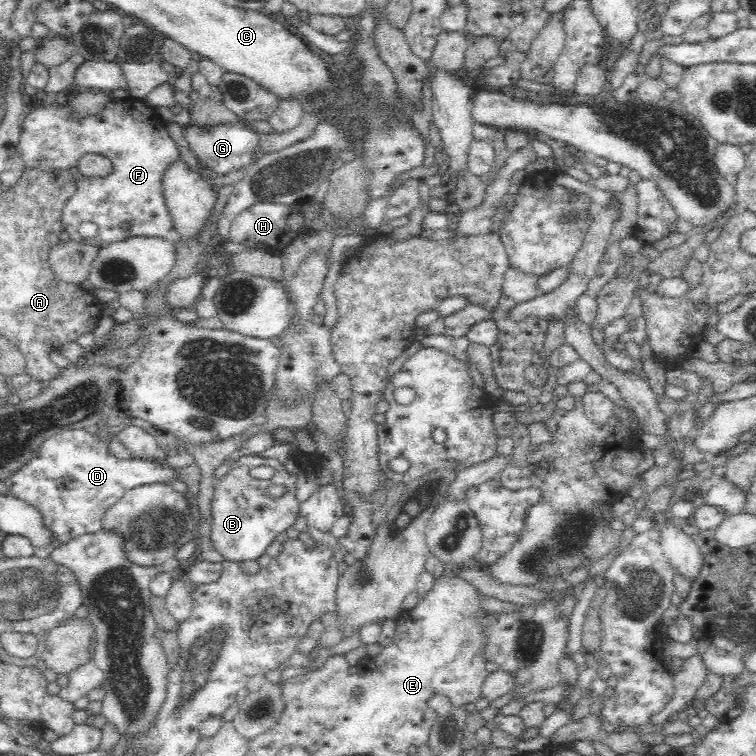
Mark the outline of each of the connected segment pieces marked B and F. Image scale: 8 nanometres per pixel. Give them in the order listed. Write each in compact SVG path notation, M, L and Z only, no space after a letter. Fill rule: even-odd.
M245 455L240 457L232 468L218 481L215 481L215 489L211 499L211 533L210 538L215 550L223 556L223 560L244 562L244 560L256 560L266 552L270 543L282 532L286 532L294 524L294 520L300 515L299 502L296 499L296 475L290 474L286 467L282 466L276 458L263 458L260 455ZM256 466L274 467L274 475L270 479L258 479L250 475L250 469ZM268 485L284 485L287 491L282 497L274 499L264 496L264 488Z
M127 96L118 101L112 100L99 114L88 116L86 120L76 121L69 118L66 106L49 103L43 108L33 109L30 114L24 116L19 134L17 153L24 166L43 171L63 170L68 171L77 184L76 192L65 202L63 206L63 230L69 234L69 238L78 242L101 247L109 242L124 240L131 236L169 237L172 228L172 219L166 206L163 195L163 178L172 165L180 158L180 152L176 142L172 140L166 122L156 110L148 106L143 99ZM85 154L102 154L110 159L114 170L107 176L85 176L78 171L77 161ZM83 222L94 222L99 228L95 236L84 239L78 228ZM122 224L130 224L128 230L122 228Z

